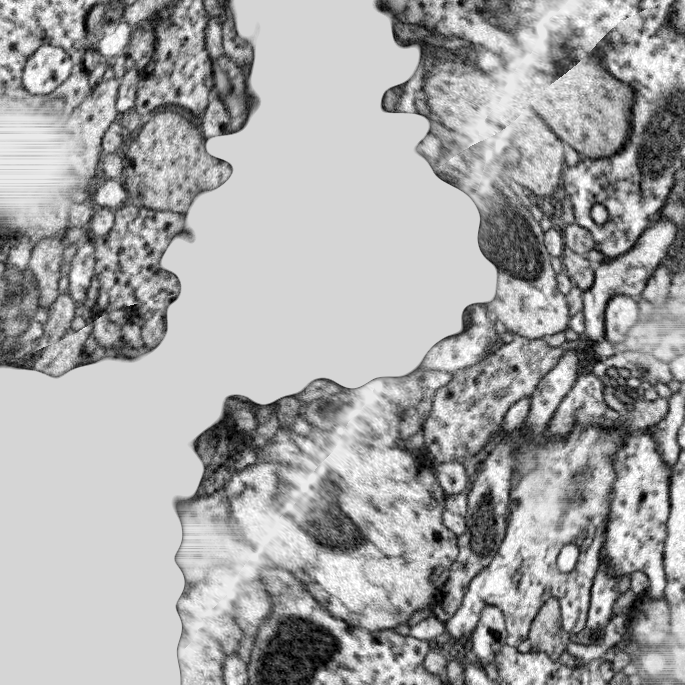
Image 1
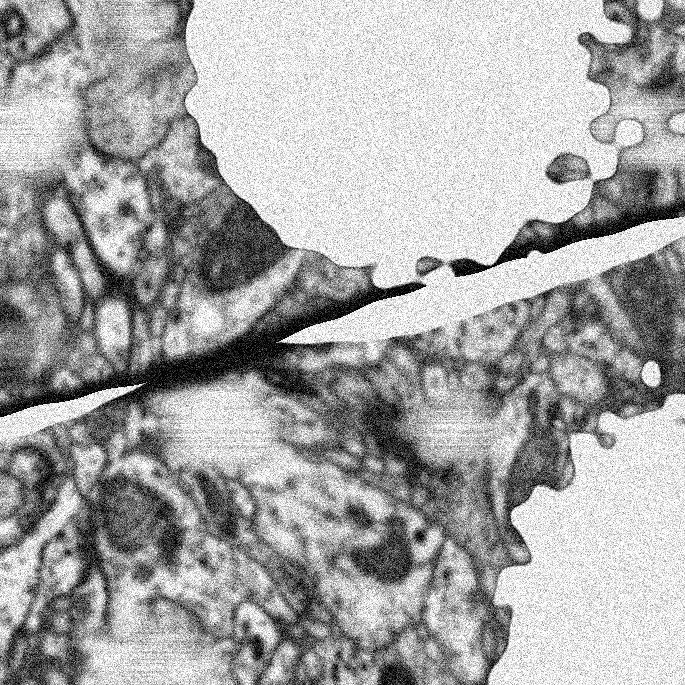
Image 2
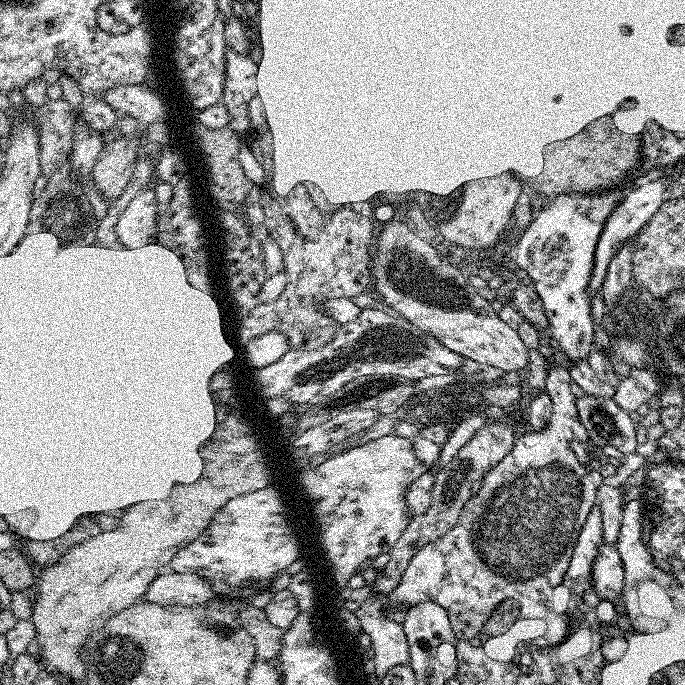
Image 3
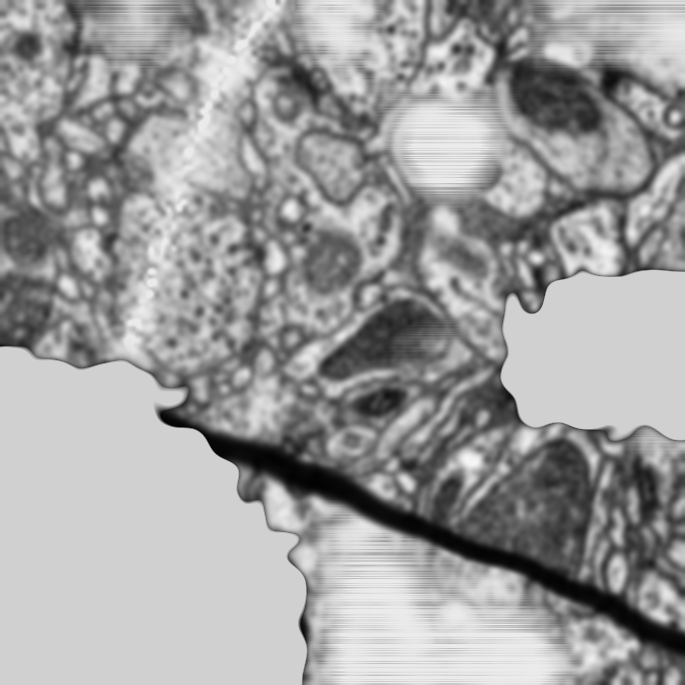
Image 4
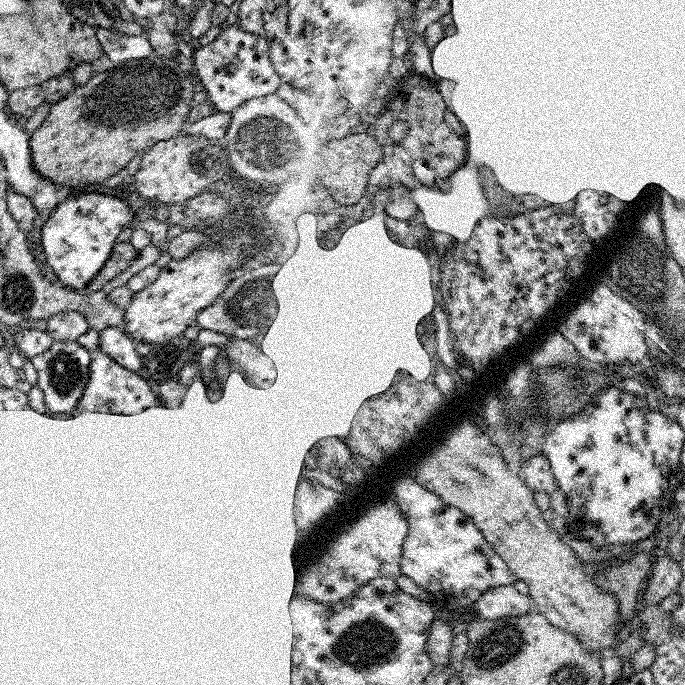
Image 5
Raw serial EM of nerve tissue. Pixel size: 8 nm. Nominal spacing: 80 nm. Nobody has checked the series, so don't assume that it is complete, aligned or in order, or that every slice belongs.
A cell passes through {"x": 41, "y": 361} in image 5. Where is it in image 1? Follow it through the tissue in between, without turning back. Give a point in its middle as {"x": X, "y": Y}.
{"x": 645, "y": 367}

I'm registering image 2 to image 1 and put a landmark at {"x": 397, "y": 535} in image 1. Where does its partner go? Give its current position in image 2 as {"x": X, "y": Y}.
{"x": 318, "y": 536}

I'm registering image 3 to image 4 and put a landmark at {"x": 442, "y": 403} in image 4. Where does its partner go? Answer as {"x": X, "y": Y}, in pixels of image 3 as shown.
{"x": 453, "y": 389}

